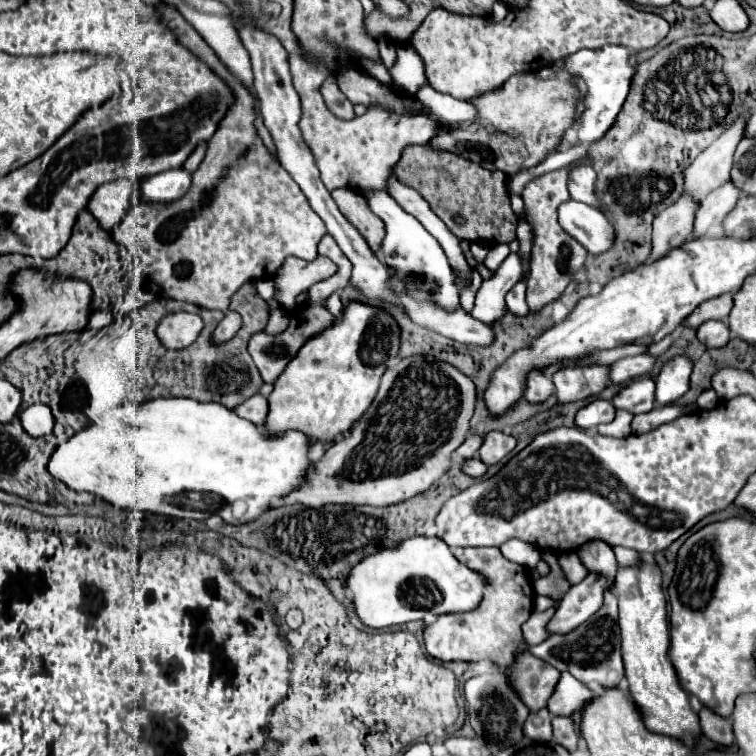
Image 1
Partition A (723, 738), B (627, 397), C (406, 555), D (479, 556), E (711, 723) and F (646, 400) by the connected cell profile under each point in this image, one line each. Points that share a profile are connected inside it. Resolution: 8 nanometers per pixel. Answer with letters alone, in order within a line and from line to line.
A E
B F
C
D

